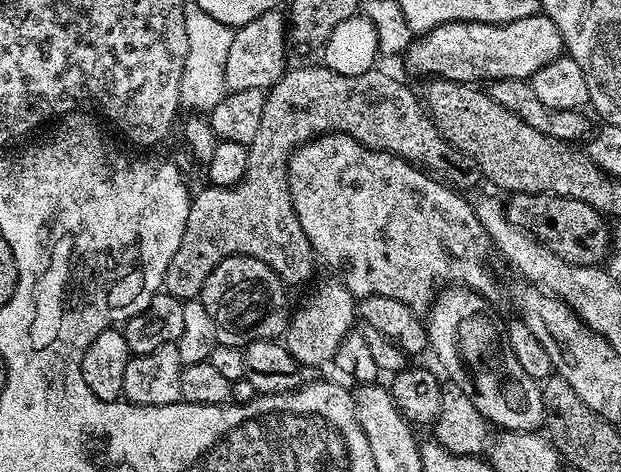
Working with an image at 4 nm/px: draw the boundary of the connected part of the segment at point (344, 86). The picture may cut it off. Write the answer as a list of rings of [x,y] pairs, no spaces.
[[[324,65],[297,67],[294,71],[293,68],[286,70],[281,80],[274,87],[268,88],[263,105],[263,121],[259,121],[259,133],[255,133],[255,141],[247,147],[249,163],[245,166],[245,178],[236,187],[205,185],[198,195],[196,192],[192,196],[187,225],[183,229],[183,241],[179,241],[179,249],[175,257],[171,257],[171,265],[167,265],[164,290],[168,294],[182,301],[198,298],[205,278],[228,255],[250,255],[263,261],[290,288],[297,287],[312,277],[315,256],[311,241],[307,241],[303,225],[299,225],[299,217],[295,213],[289,188],[289,158],[297,148],[316,136],[330,133],[350,135],[365,147],[400,155],[402,159],[444,177],[457,189],[466,189],[465,187],[473,187],[477,182],[482,182],[479,165],[475,165],[467,153],[455,149],[455,145],[451,145],[451,141],[439,133],[418,92],[416,95],[407,84],[400,83],[379,70],[372,69],[359,73],[358,76],[344,76]]]

